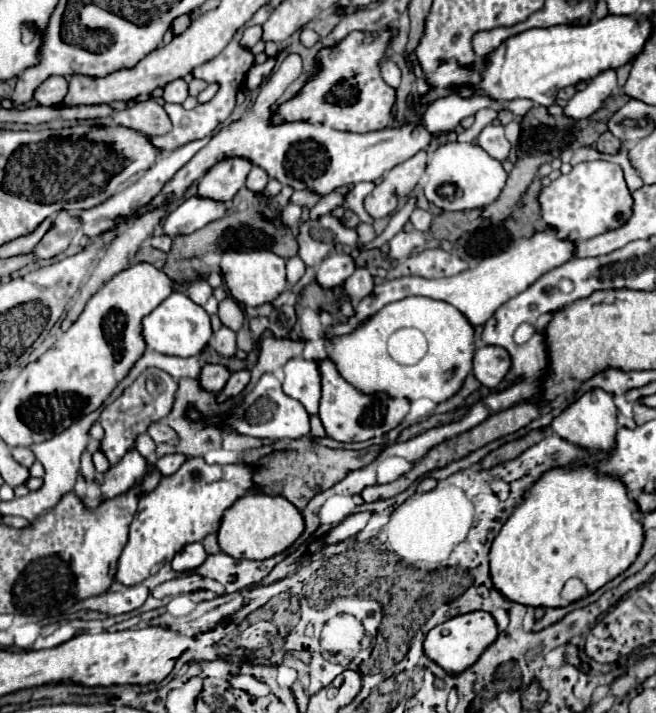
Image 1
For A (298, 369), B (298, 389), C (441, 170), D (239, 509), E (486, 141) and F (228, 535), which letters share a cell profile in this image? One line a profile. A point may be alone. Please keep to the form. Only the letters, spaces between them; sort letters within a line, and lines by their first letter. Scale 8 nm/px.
A B
C
D F
E

